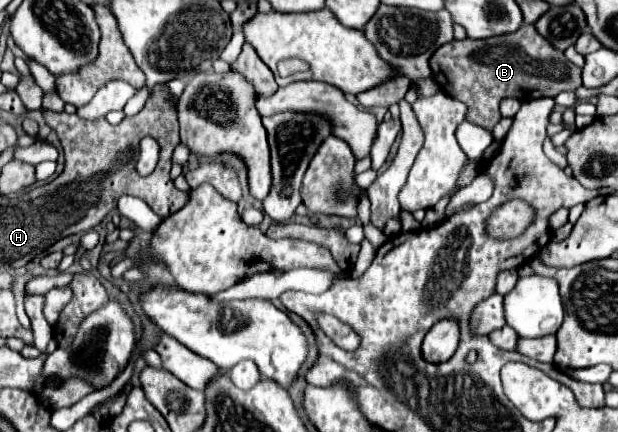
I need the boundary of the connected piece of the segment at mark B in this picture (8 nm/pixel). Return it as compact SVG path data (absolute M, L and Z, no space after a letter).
M523 24L507 36L453 40L443 44L431 56L429 64L439 88L469 106L467 120L489 132L501 120L499 104L503 98L517 98L521 102L543 96L555 98L559 92L575 90L581 84L581 70L571 64L563 52L555 50L531 24Z

